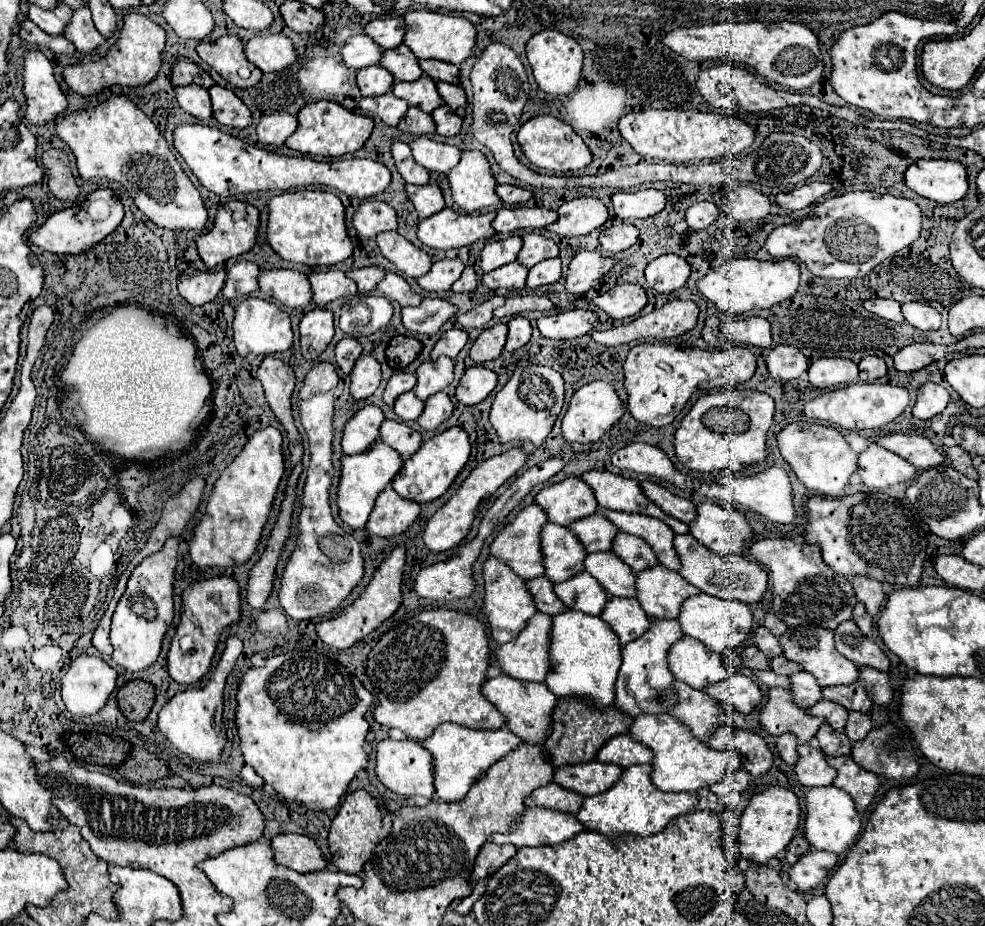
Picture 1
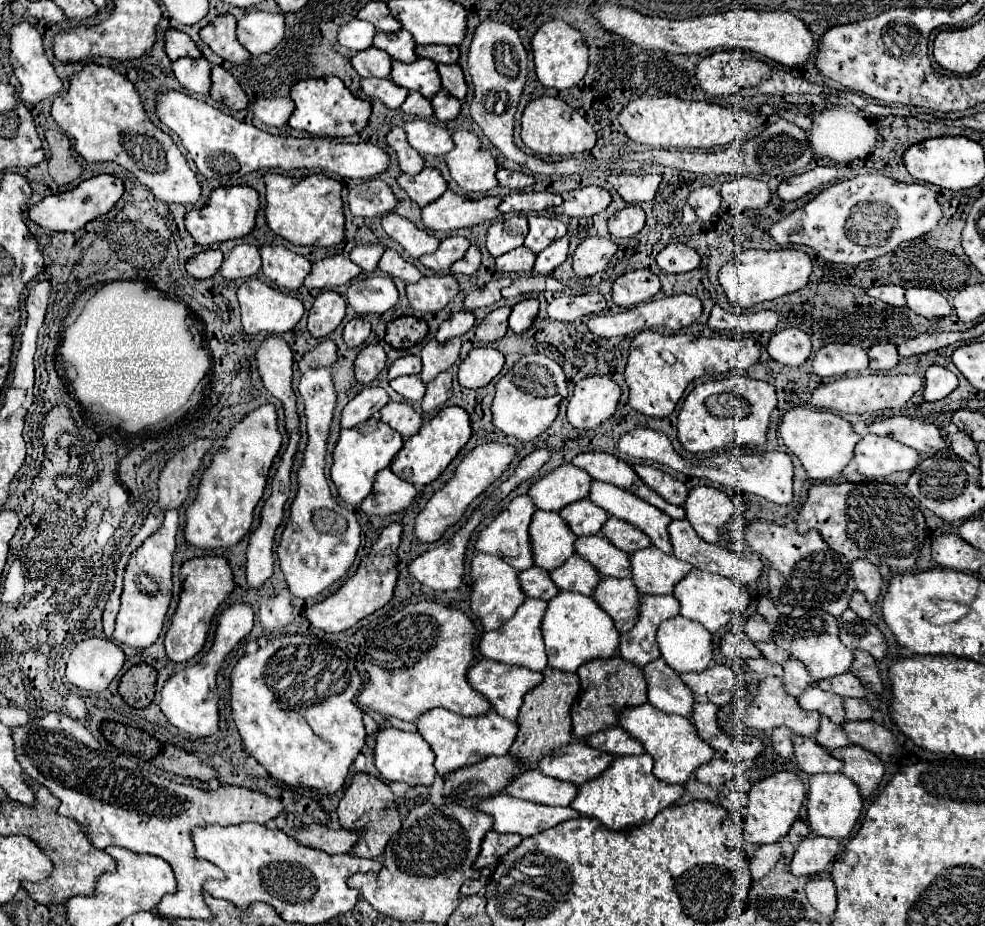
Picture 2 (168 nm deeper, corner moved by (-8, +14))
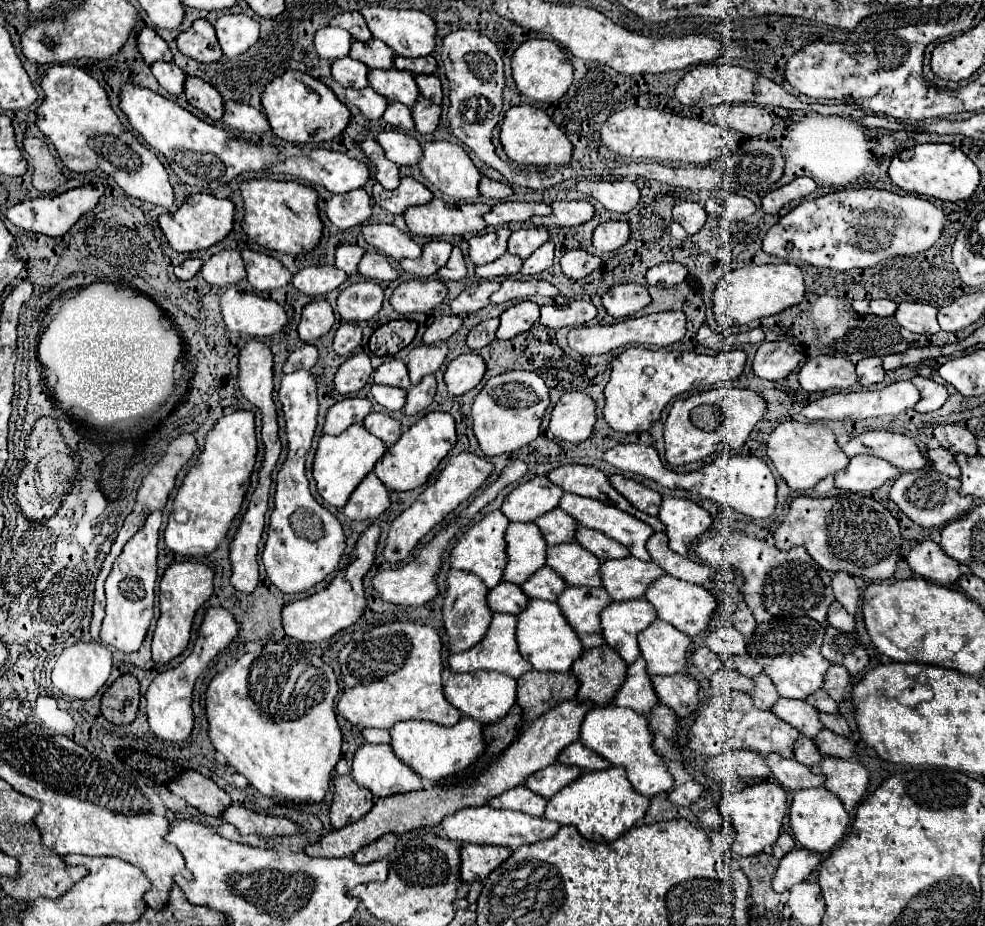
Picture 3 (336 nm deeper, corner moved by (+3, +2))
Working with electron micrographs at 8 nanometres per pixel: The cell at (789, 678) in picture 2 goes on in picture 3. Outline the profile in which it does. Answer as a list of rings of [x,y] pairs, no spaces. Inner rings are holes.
[[[764,673],[754,675],[752,681],[754,681],[754,689],[752,689],[750,697],[752,697],[754,705],[758,709],[770,709],[774,705],[774,701],[780,699],[778,693],[774,693],[774,685],[770,685],[770,679]]]

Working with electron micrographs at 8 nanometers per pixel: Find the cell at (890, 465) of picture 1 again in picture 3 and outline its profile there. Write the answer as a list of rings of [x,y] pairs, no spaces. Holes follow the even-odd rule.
[[[856,455],[850,459],[846,469],[834,475],[834,485],[838,489],[862,495],[878,489],[886,481],[894,481],[898,475],[900,471],[888,461],[882,461],[872,455]]]

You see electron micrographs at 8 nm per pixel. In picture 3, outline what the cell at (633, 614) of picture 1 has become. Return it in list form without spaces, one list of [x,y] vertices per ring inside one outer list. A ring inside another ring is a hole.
[[[566,587],[556,603],[582,641],[582,647],[590,649],[604,643],[600,611],[610,605],[610,601],[612,599],[602,587]]]

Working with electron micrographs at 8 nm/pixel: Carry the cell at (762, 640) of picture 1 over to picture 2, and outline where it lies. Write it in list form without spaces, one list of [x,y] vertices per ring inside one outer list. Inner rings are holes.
[[[755,613],[753,617],[749,617],[749,621],[743,625],[743,631],[753,637],[755,643],[759,641],[771,641],[773,639],[773,629],[771,625],[765,621],[765,617],[761,617],[759,613]]]

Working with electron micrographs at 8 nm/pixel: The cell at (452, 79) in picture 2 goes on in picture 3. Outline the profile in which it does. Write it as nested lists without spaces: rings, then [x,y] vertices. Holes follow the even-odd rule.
[[[414,75],[414,81],[422,97],[434,101],[436,105],[442,103],[442,85],[436,75]]]

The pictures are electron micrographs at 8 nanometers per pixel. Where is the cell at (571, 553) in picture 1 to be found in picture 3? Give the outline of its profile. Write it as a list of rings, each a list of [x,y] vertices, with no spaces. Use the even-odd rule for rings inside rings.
[[[510,523],[506,529],[508,563],[502,581],[522,585],[546,563],[546,541],[534,523]]]

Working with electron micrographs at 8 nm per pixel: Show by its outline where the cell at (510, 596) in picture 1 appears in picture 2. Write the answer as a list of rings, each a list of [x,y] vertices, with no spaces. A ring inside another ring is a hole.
[[[475,553],[475,557],[471,559],[471,575],[475,579],[475,585],[471,589],[471,609],[481,619],[485,631],[493,631],[509,621],[527,599],[519,583],[519,571],[497,555]]]

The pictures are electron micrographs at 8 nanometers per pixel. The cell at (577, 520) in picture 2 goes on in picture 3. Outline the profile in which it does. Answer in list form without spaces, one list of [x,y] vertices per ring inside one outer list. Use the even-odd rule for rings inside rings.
[[[558,507],[552,509],[550,513],[538,517],[534,523],[542,531],[542,537],[544,537],[544,541],[548,545],[558,545],[558,543],[574,541],[576,521],[568,513],[562,513],[562,509],[558,509]]]

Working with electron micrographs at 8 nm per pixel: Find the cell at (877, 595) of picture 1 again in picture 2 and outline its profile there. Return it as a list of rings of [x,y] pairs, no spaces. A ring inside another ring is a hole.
[[[857,559],[851,565],[853,571],[853,579],[857,589],[867,597],[869,603],[875,603],[877,597],[881,595],[881,587],[883,587],[883,579],[879,575],[879,569],[865,559]]]

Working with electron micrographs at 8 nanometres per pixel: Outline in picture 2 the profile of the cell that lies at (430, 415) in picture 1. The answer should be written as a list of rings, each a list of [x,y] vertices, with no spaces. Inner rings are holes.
[[[445,371],[441,375],[437,375],[437,379],[433,379],[429,385],[427,385],[427,393],[421,401],[421,407],[425,413],[429,411],[435,411],[439,407],[445,405],[445,401],[453,395],[453,387],[451,387],[451,373]]]

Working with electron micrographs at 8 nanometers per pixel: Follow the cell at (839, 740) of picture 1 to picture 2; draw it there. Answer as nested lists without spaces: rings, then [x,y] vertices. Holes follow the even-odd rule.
[[[823,717],[821,721],[821,729],[815,735],[815,739],[819,741],[819,745],[823,745],[825,749],[837,749],[837,747],[845,747],[849,745],[849,737],[845,733],[845,729],[837,723],[833,723],[829,717]]]

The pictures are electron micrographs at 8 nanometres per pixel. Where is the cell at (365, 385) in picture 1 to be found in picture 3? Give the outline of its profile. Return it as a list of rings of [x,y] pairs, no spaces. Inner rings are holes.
[[[358,353],[358,355],[352,355],[350,359],[346,359],[336,375],[334,375],[334,389],[342,395],[346,393],[354,393],[354,391],[360,391],[368,381],[370,381],[370,375],[372,375],[372,365],[370,365],[370,357],[366,353]]]

